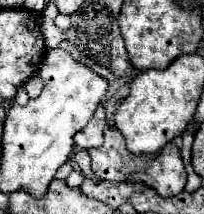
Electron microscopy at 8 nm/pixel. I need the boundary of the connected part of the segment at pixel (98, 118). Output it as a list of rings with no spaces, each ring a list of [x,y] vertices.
[[[99,106],[89,120],[89,124],[75,134],[75,146],[89,150],[89,148],[99,148],[103,144],[103,128],[105,128],[105,108]]]

